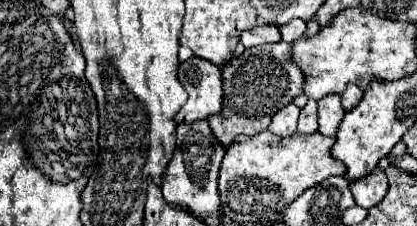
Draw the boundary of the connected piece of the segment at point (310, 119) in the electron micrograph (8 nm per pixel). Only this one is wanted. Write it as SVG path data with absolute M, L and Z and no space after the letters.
M308 100L308 104L302 108L300 118L298 118L298 132L314 134L316 130L318 130L318 122L316 122L316 100Z

